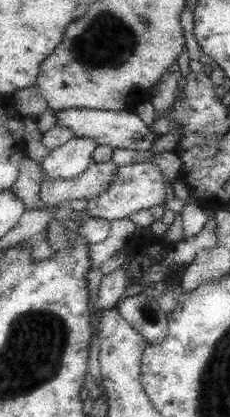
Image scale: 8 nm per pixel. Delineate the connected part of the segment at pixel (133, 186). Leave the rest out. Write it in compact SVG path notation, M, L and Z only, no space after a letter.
M152 162L121 165L114 170L107 186L88 200L87 211L92 218L118 221L118 219L126 219L132 213L138 213L142 209L148 211L151 207L163 205L169 197L167 192L168 186L162 175L155 172Z

